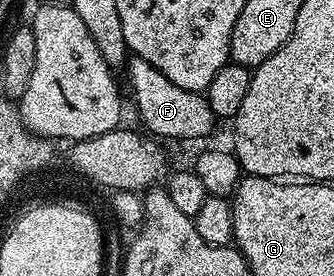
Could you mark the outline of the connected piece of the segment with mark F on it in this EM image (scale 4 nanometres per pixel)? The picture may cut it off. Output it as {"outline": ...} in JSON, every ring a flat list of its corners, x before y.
{"outline":[[136,55,127,59,124,65,125,72,126,80,130,83,130,96,134,99,134,108,142,119,141,127,151,137,161,138,163,141,202,140,213,130,216,118,203,93,189,92,176,86,176,82,164,78,164,74,160,74,160,70,152,66,152,62]]}

